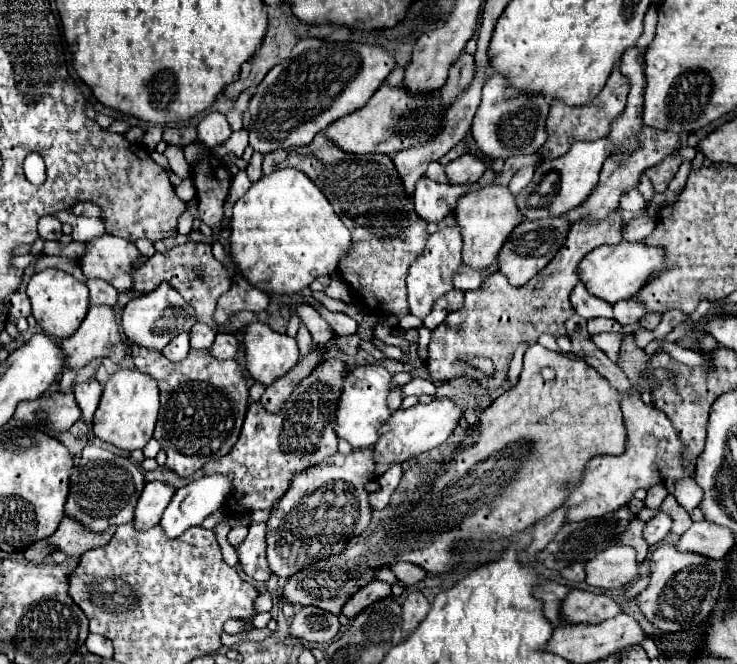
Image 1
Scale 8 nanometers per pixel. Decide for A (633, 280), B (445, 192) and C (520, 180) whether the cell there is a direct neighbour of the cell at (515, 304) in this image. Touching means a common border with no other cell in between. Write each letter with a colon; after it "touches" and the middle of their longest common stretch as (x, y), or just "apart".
A: touches (589, 253)
B: apart
C: apart

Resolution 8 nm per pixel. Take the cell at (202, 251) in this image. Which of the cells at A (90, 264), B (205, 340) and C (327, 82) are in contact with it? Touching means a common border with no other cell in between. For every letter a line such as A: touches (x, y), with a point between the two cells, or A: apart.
A: touches (132, 276)
B: touches (207, 323)
C: apart

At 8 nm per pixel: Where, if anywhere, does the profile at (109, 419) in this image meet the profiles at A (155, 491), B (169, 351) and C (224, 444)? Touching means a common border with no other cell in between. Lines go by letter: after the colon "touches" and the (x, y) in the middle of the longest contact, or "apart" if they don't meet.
A: apart
B: apart
C: touches (159, 395)

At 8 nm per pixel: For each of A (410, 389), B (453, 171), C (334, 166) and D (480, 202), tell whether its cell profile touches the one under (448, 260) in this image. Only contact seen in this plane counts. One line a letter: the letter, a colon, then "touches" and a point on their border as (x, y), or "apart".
A: apart
B: apart
C: touches (407, 273)
D: touches (461, 242)

